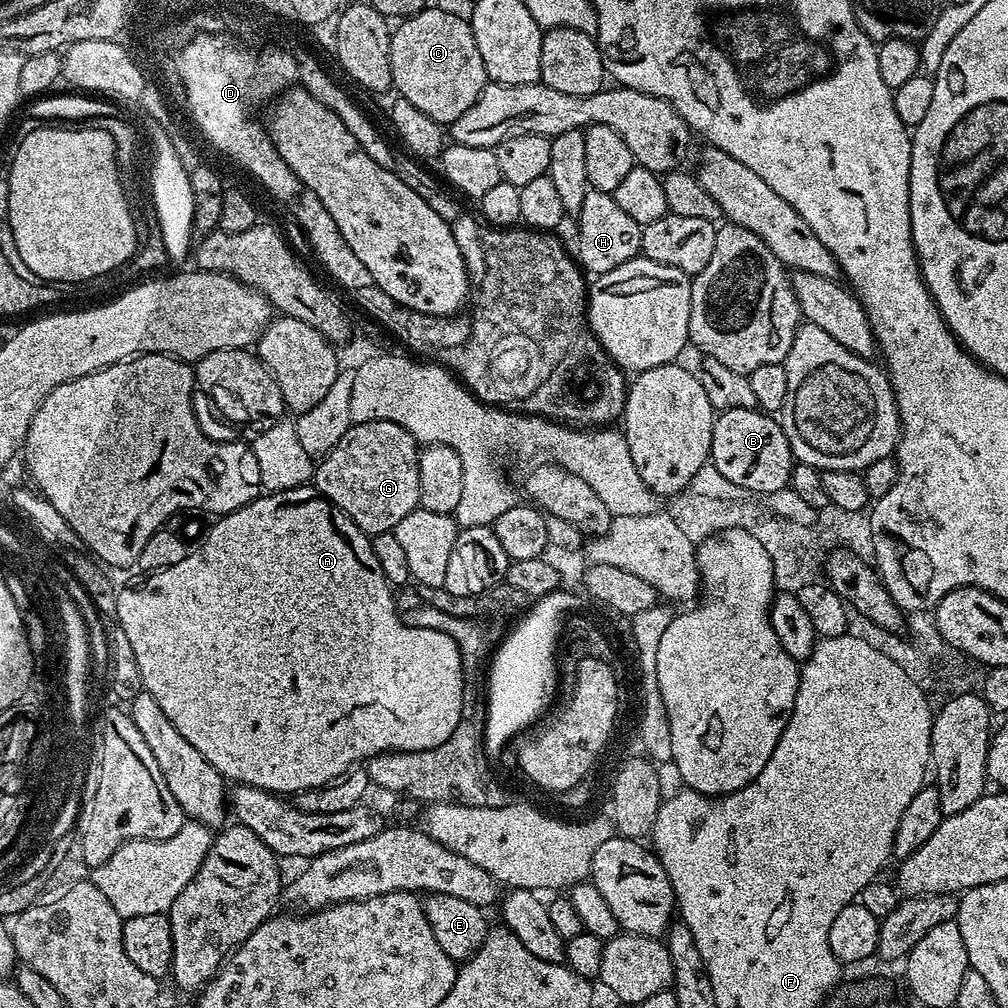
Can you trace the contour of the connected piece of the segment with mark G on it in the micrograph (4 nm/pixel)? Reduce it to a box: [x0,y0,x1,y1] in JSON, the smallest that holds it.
[314,420,420,537]

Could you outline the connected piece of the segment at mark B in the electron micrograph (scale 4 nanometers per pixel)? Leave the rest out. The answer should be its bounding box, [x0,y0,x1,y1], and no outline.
[710,407,794,494]

